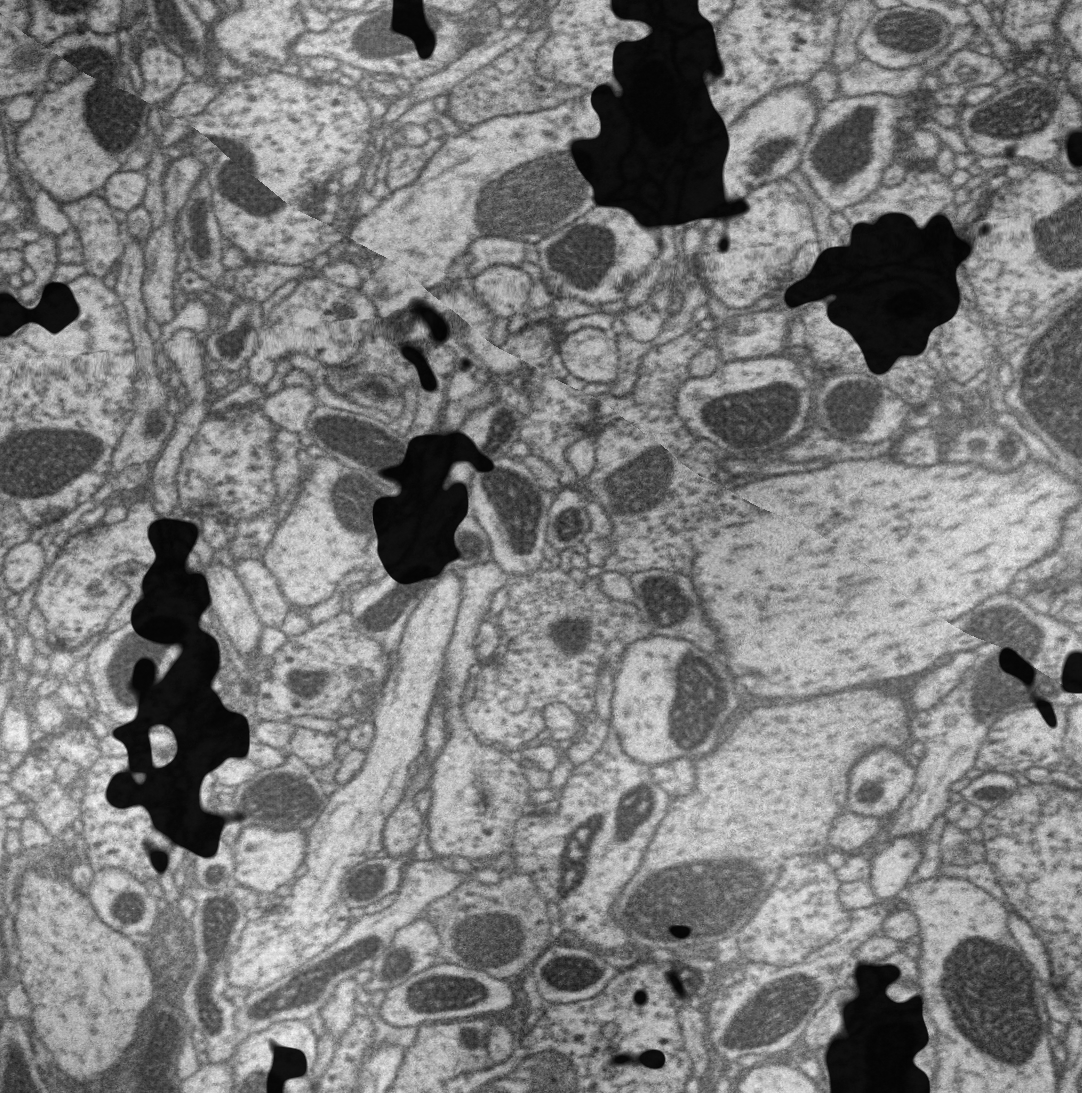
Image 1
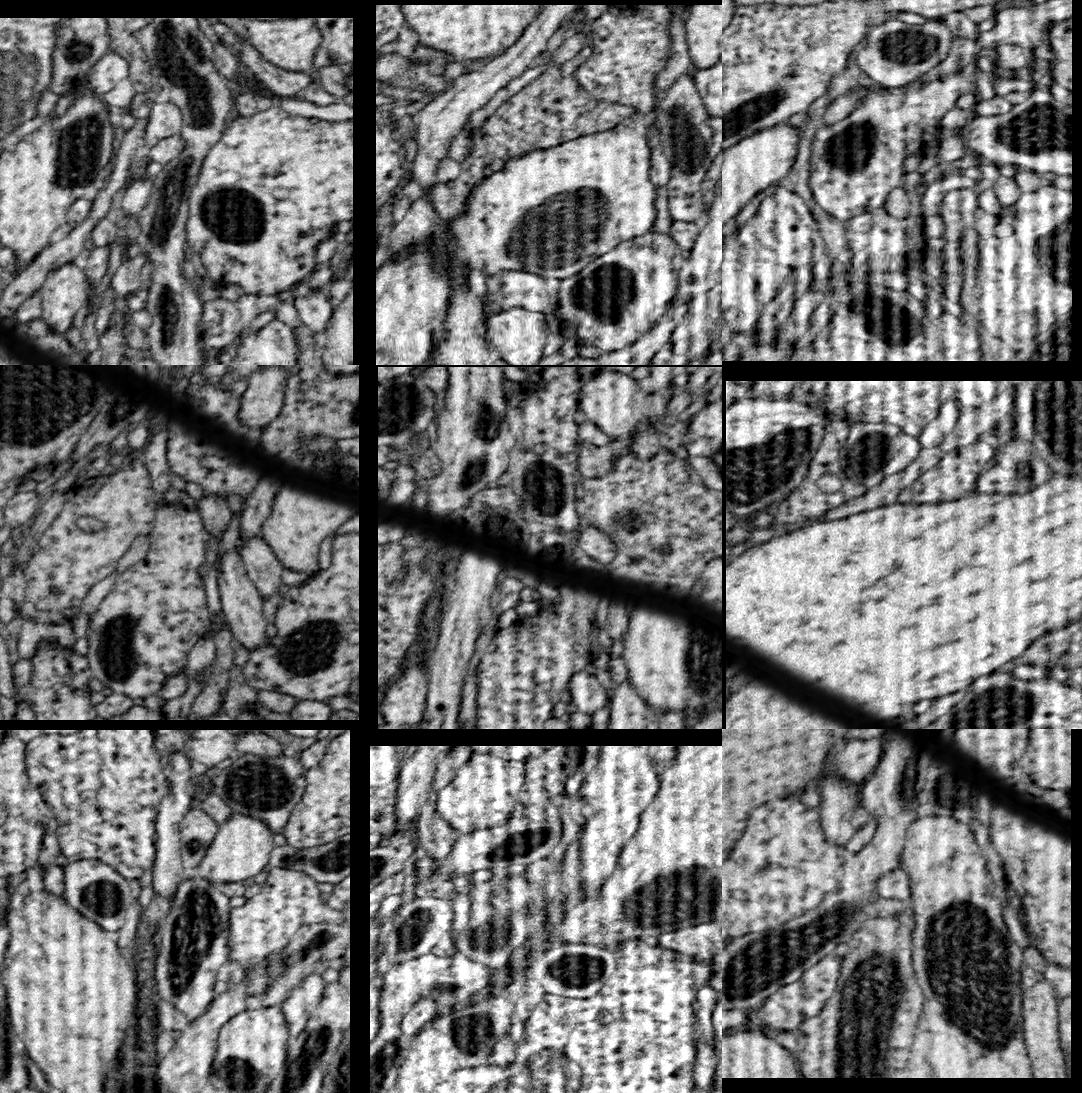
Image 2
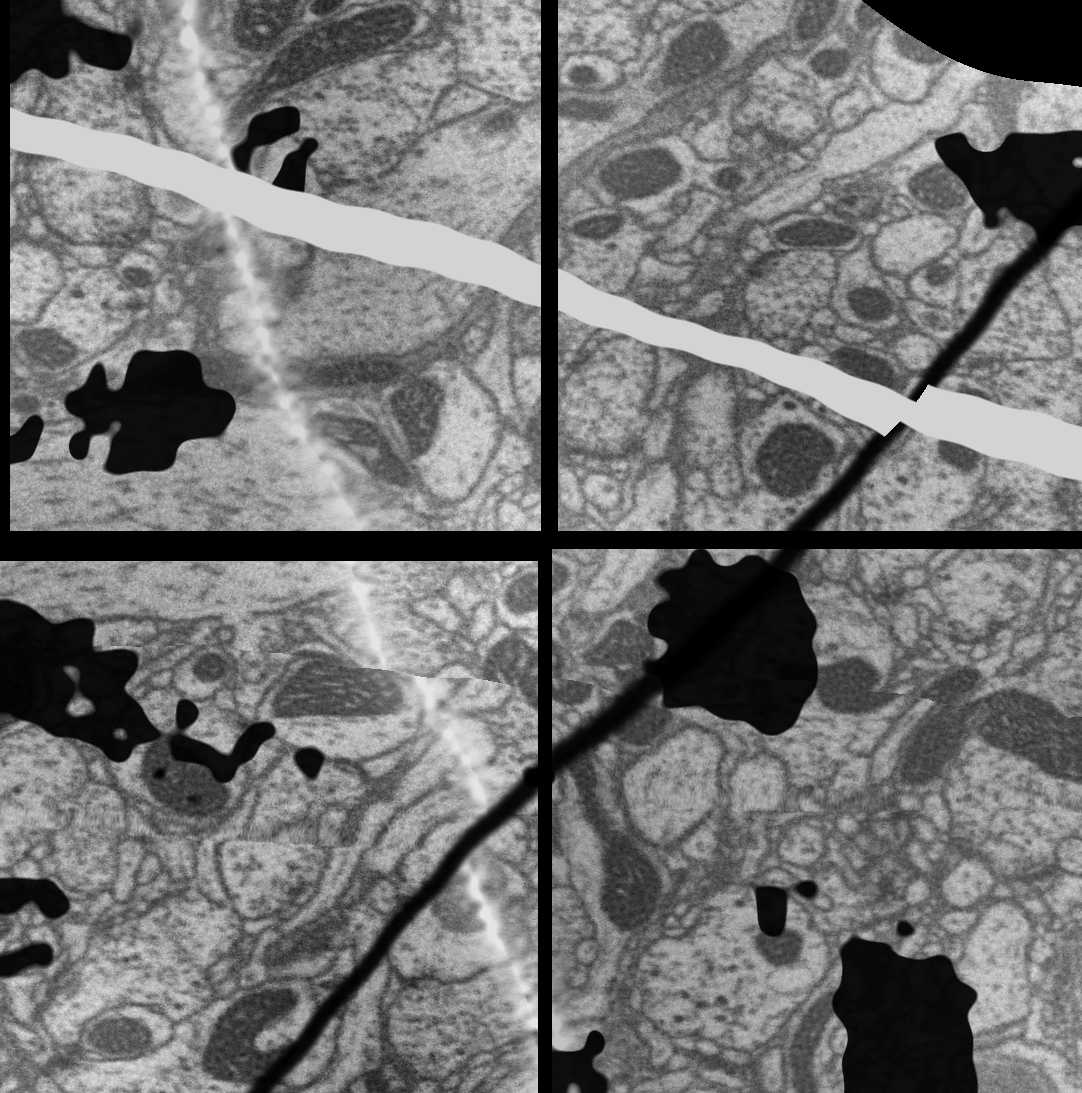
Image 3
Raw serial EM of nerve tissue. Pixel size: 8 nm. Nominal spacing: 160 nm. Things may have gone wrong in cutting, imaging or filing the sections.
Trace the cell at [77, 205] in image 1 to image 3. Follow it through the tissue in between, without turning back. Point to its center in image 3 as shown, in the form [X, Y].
[972, 881]

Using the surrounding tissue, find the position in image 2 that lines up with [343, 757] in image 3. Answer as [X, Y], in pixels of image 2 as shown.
[730, 395]

